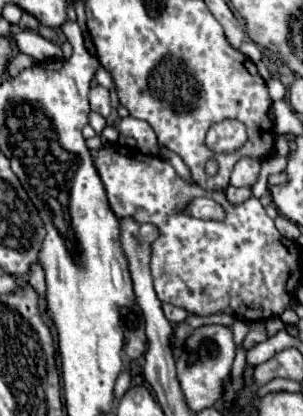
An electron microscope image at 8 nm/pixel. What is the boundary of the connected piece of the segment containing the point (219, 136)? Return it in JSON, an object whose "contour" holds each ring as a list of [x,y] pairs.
{"contour":[[[222,120],[218,124],[214,124],[208,134],[206,134],[206,146],[220,154],[228,154],[228,152],[236,152],[244,146],[244,142],[248,140],[246,136],[246,126],[238,120]]]}

